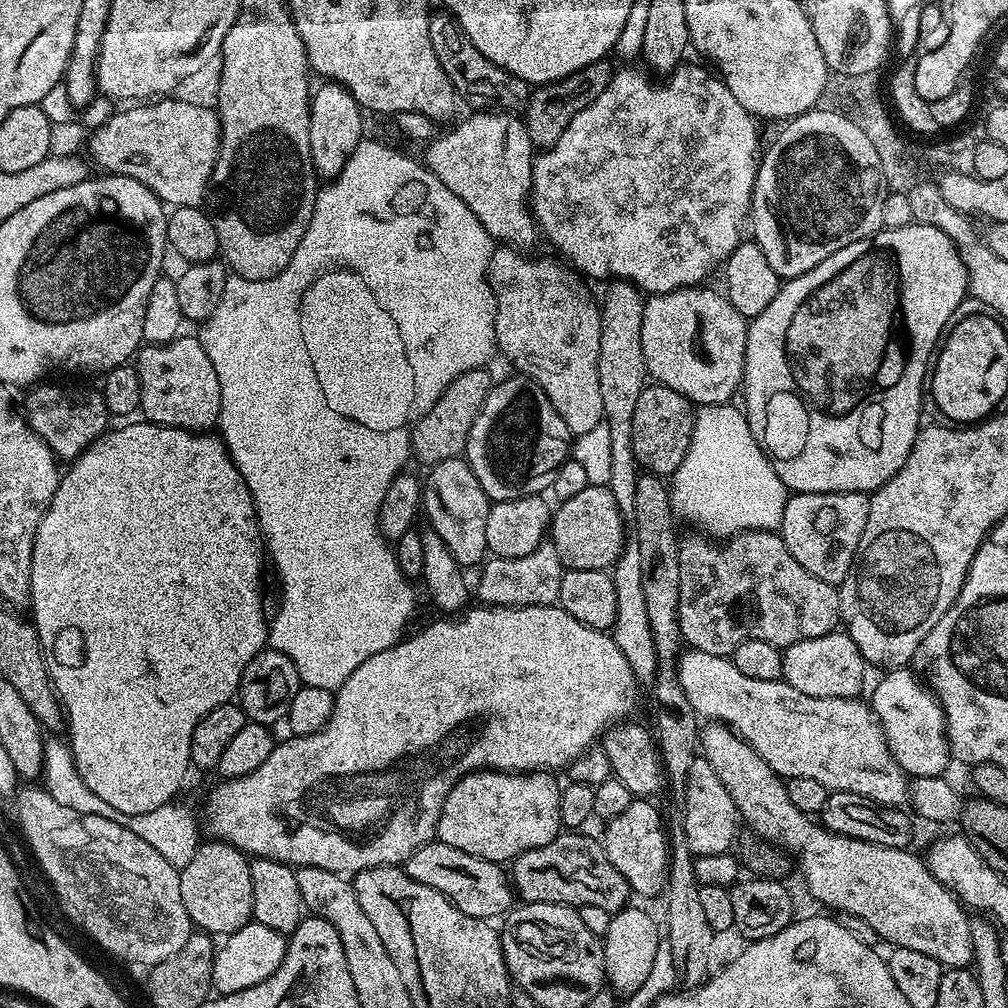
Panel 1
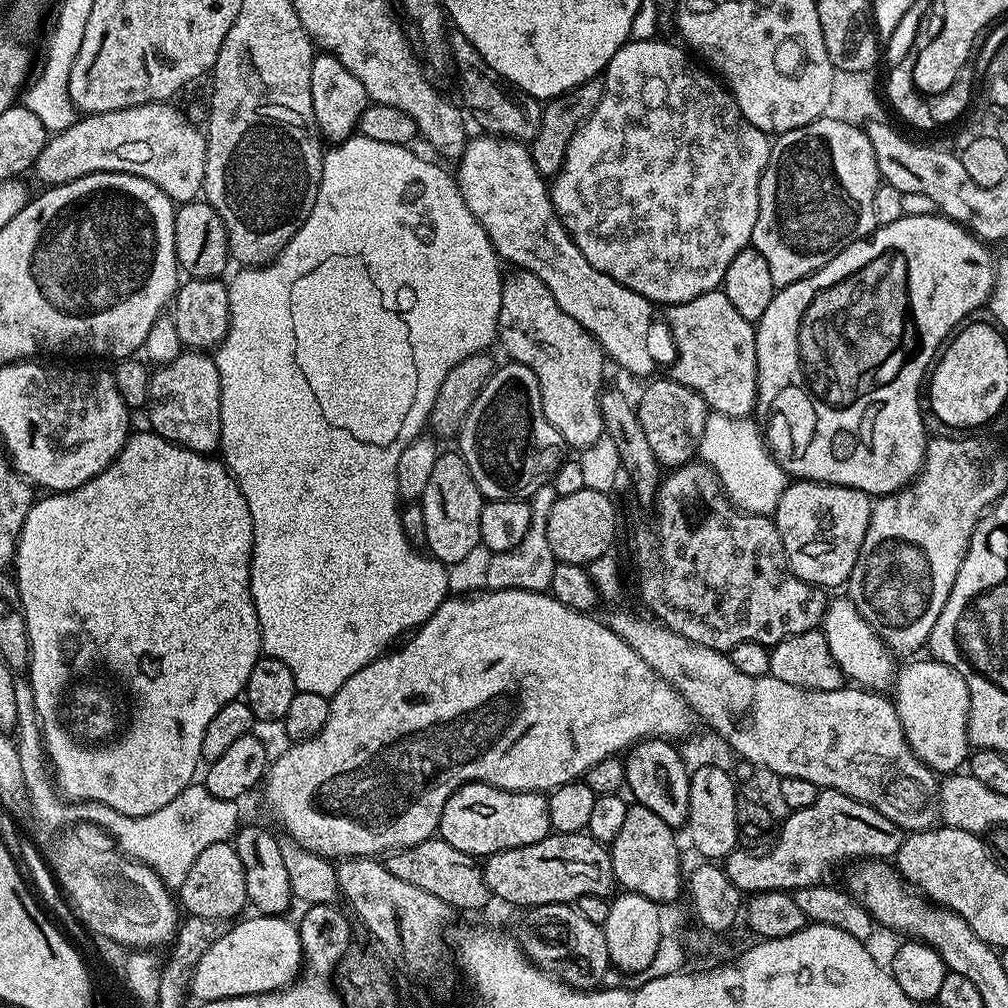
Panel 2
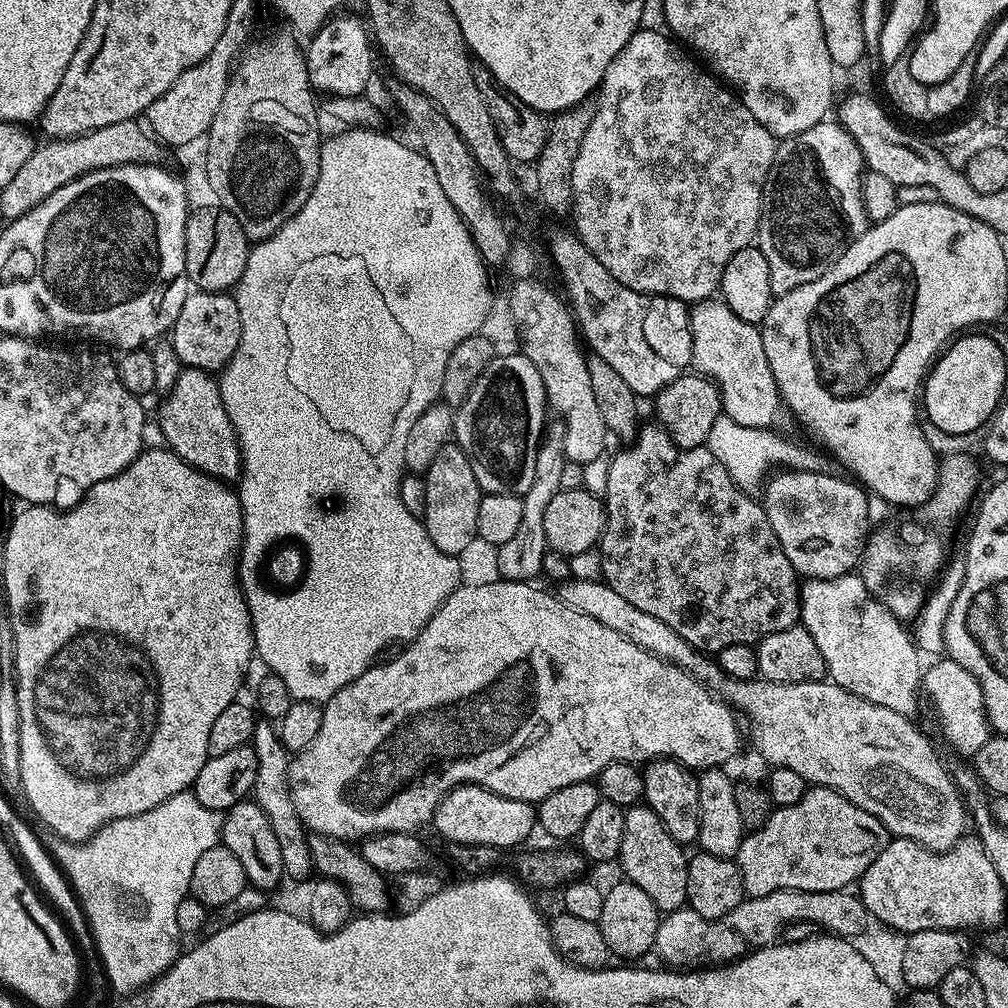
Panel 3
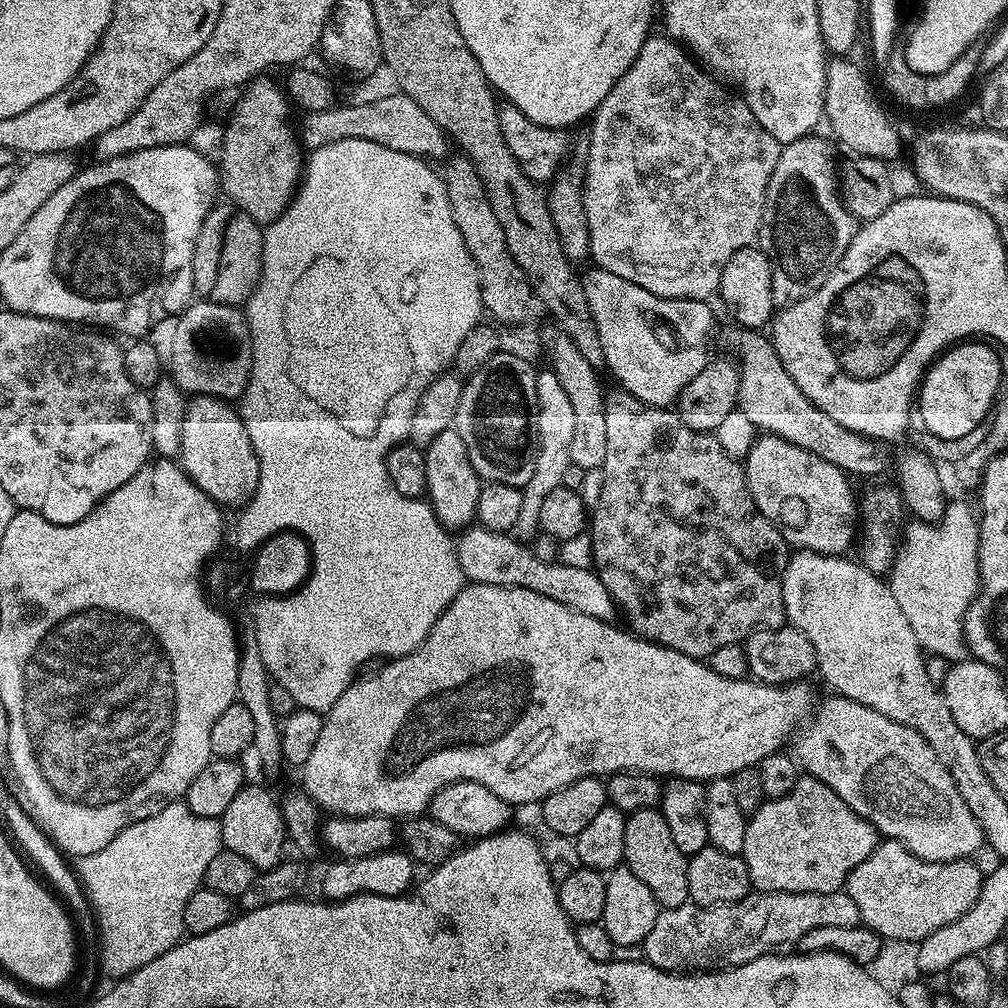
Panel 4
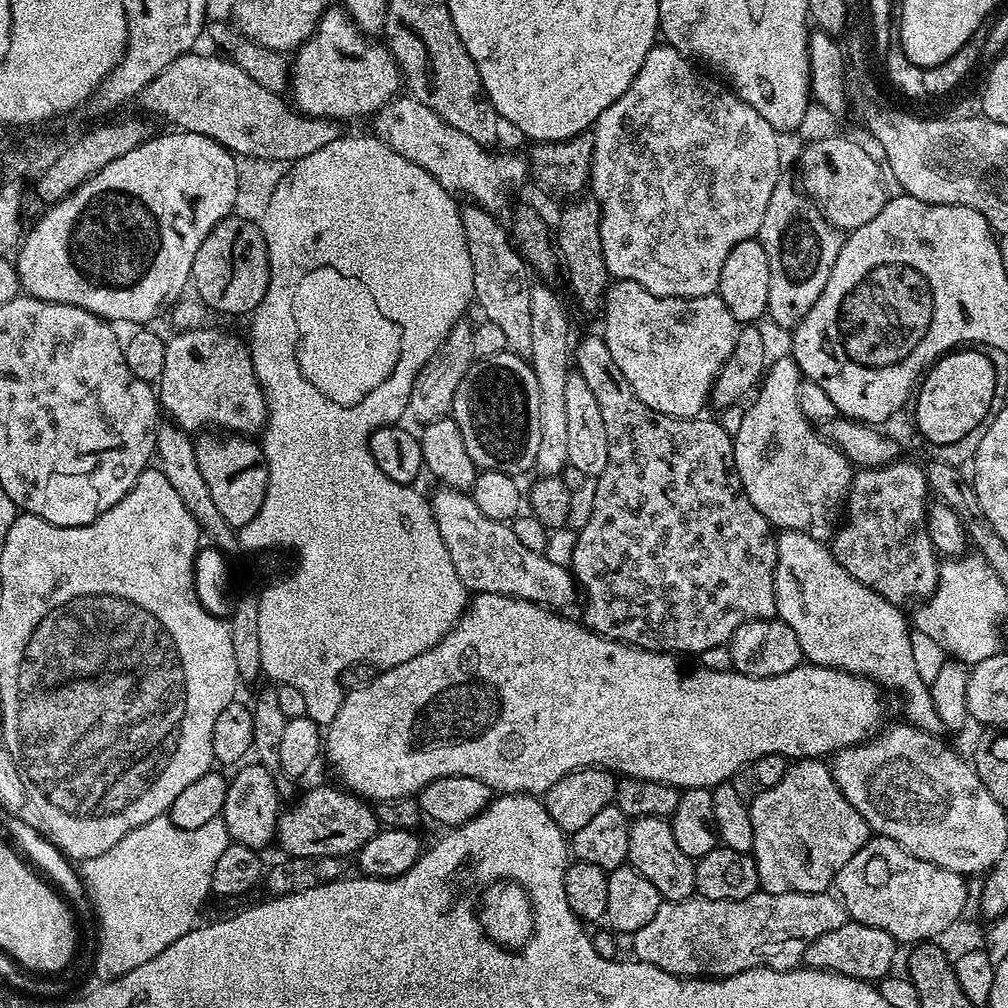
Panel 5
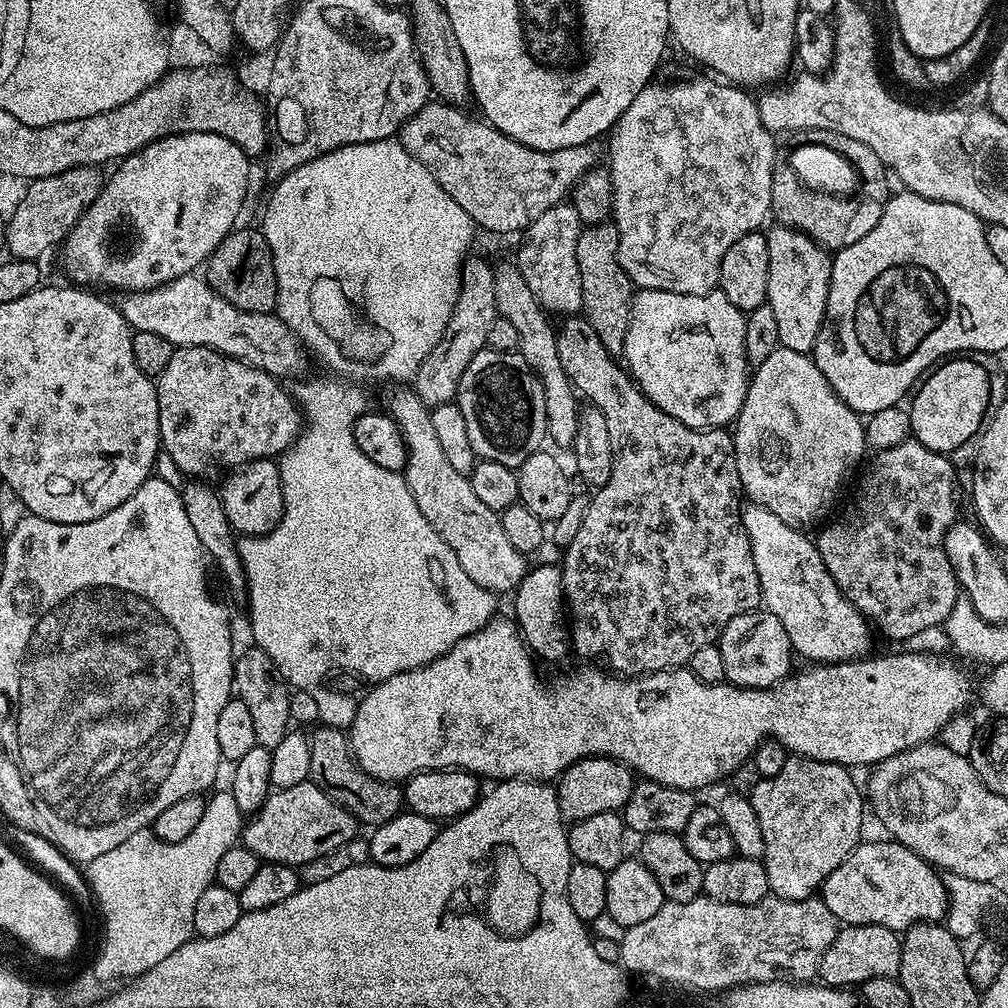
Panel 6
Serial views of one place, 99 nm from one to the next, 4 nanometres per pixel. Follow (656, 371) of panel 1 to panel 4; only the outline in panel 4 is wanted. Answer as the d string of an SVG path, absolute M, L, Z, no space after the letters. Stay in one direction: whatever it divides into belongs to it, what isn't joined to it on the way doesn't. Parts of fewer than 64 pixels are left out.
M744 330L736 340L740 369L738 410L746 414L752 425L763 433L782 437L812 454L834 462L851 477L874 476L891 465L887 448L881 441L872 440L835 422L825 411L820 411L798 390L798 382L786 374L786 366L778 358L771 339L756 330Z

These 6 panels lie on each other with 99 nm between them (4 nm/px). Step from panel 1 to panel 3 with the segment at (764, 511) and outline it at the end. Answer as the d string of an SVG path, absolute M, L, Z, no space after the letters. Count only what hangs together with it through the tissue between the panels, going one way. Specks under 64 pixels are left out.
M721 414L714 422L714 427L710 429L706 447L714 454L714 458L718 458L718 462L722 462L722 466L726 466L737 486L749 494L755 493L777 466L794 472L826 474L830 477L845 475L844 466L828 453L815 447L812 449L803 448L800 444L787 444L782 437L775 436L774 432L771 427L741 426L740 423L734 422L734 418Z

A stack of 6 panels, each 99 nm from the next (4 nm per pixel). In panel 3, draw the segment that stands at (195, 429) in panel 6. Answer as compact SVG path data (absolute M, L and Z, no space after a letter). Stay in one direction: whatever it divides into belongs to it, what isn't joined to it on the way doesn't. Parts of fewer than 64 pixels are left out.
M189 291L186 302L182 302L182 314L174 322L170 329L170 343L172 349L178 354L181 365L184 368L197 368L211 374L219 373L228 367L232 356L238 350L238 342L242 338L242 318L238 314L235 295L223 292Z

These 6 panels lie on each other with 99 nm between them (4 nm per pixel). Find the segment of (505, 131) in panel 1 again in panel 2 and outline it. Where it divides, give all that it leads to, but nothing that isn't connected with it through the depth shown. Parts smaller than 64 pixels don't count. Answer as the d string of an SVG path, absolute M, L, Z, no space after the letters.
M491 134L473 135L464 146L464 153L460 155L454 168L454 179L460 188L462 198L466 206L470 206L470 214L478 218L482 230L490 238L496 255L501 261L512 263L513 269L521 272L529 272L538 277L554 294L554 302L570 314L576 322L591 334L604 349L604 355L612 360L620 368L625 368L632 376L651 377L659 373L659 368L667 369L676 361L676 343L667 323L656 316L652 316L654 305L642 294L614 282L602 270L594 270L582 250L574 246L574 238L564 229L564 223L560 221L560 215L552 205L552 193L545 177L534 166L529 145L519 140L509 140L502 136Z

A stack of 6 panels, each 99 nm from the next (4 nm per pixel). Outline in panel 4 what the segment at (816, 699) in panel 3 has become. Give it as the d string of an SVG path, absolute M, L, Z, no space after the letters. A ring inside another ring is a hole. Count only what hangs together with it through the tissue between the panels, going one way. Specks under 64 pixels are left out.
M479 526L463 529L455 537L455 541L458 562L464 571L465 581L534 590L534 594L554 598L554 602L562 602L562 606L578 610L578 614L609 622L617 619L618 609L612 595L606 590L606 586L602 586L602 578L598 578L591 567L583 568L580 564L564 564L565 562L542 562L532 553L527 543L503 532L491 532ZM839 694L829 697L821 708L819 705L815 709L814 715L795 737L794 759L801 769L807 775L826 782L826 786L830 786L830 790L850 806L850 810L869 820L881 837L901 840L918 858L950 862L975 857L975 852L986 844L982 826L978 826L974 814L970 814L970 806L966 806L962 794L958 794L950 770L942 766L942 758L934 754L926 738L910 730L910 726L902 726L902 722L894 722L886 718L886 714L862 706L862 702L854 702Z

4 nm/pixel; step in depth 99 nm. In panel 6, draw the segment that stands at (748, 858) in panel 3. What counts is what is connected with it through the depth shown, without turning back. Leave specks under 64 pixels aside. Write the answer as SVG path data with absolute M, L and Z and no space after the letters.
M792 754L778 774L765 776L754 786L750 799L766 841L762 863L771 895L781 900L815 897L824 880L861 843L866 800L848 772L842 764Z

